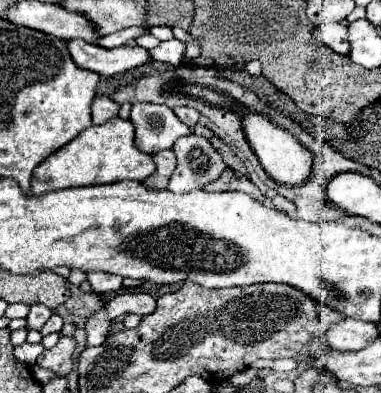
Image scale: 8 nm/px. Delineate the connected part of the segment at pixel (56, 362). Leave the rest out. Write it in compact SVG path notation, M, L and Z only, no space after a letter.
M62 335L58 343L51 349L46 349L36 360L38 366L56 372L58 376L68 376L72 370L72 354L76 342L73 337Z

